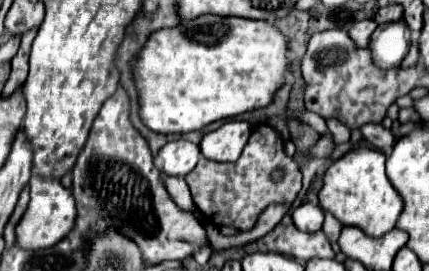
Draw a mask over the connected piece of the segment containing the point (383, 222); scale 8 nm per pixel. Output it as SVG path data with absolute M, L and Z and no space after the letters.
M358 147L348 151L344 157L334 161L322 179L322 189L318 191L320 207L332 213L342 225L352 225L362 229L370 237L380 237L394 229L396 219L402 211L402 197L390 185L384 171L386 155L378 149Z

